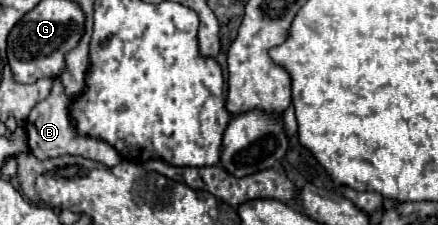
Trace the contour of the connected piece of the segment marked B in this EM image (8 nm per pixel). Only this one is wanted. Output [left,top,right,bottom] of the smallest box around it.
[26,79,122,167]

